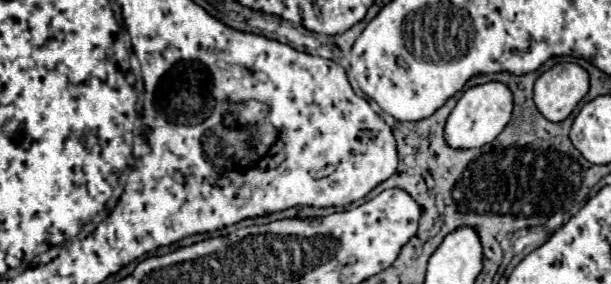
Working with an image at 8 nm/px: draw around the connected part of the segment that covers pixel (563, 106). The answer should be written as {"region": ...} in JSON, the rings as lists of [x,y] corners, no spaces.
{"region":[[[558,63],[534,83],[534,103],[550,121],[566,119],[588,93],[588,71],[578,63]]]}

